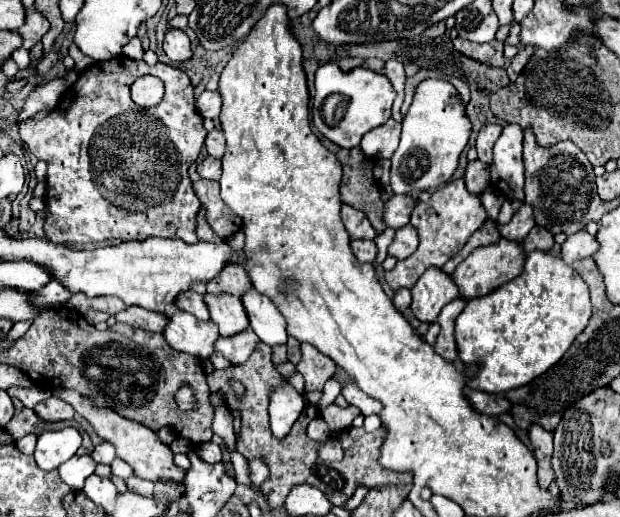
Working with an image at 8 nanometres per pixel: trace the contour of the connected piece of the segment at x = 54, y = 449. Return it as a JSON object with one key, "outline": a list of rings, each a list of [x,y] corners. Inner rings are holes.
{"outline":[[[76,428],[46,430],[40,434],[34,458],[42,470],[56,470],[62,462],[70,460],[82,446],[82,436]]]}

